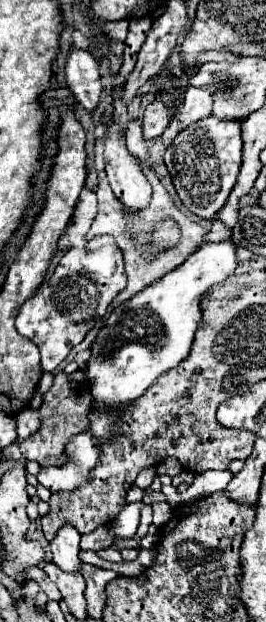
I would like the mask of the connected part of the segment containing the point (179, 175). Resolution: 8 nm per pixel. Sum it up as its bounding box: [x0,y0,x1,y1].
[164,116,242,220]

